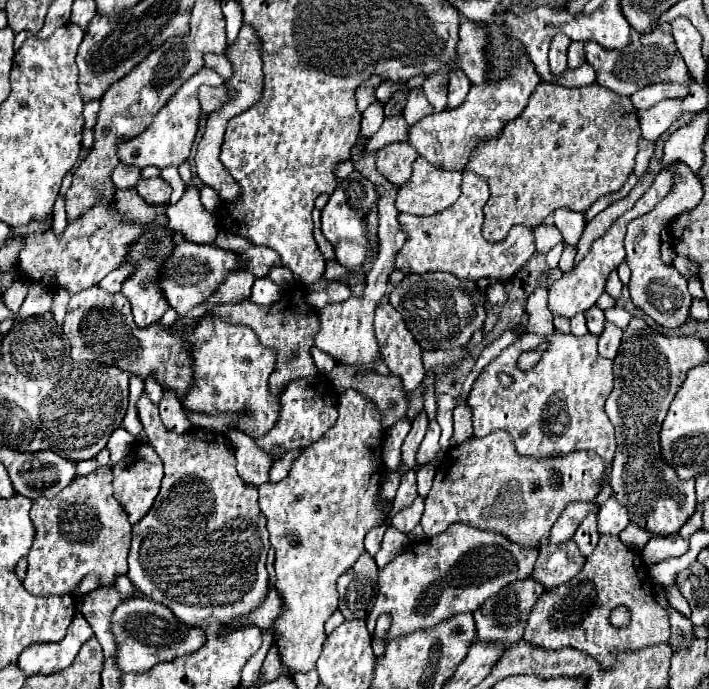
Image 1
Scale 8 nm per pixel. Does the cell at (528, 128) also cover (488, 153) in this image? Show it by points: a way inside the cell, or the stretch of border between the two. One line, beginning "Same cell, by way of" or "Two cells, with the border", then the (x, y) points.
Same cell, by way of (515, 153)

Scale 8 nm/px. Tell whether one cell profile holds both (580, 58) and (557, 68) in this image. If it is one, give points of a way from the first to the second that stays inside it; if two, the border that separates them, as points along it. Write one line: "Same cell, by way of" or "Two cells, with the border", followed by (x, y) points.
Two cells, with the border (568, 68), (567, 51), (570, 47), (571, 41)

